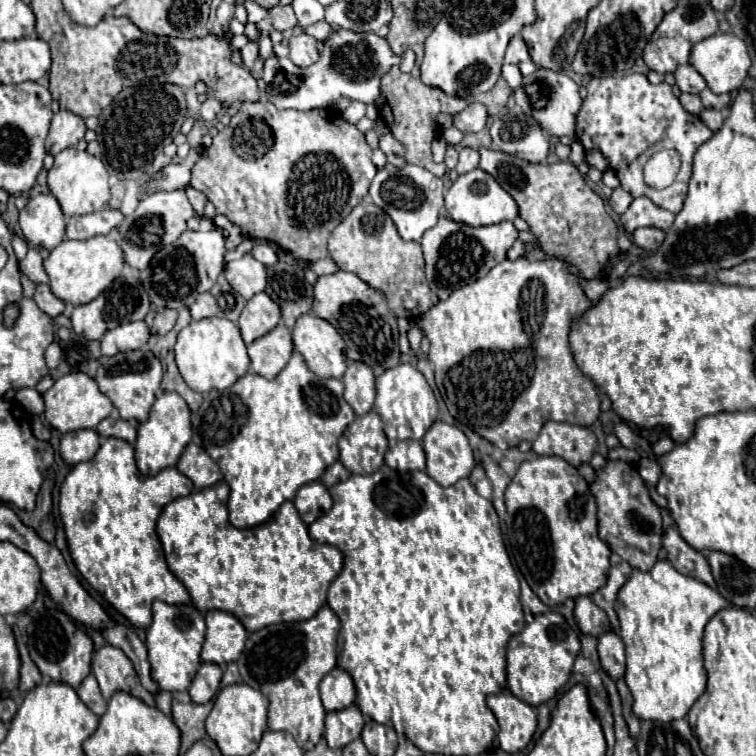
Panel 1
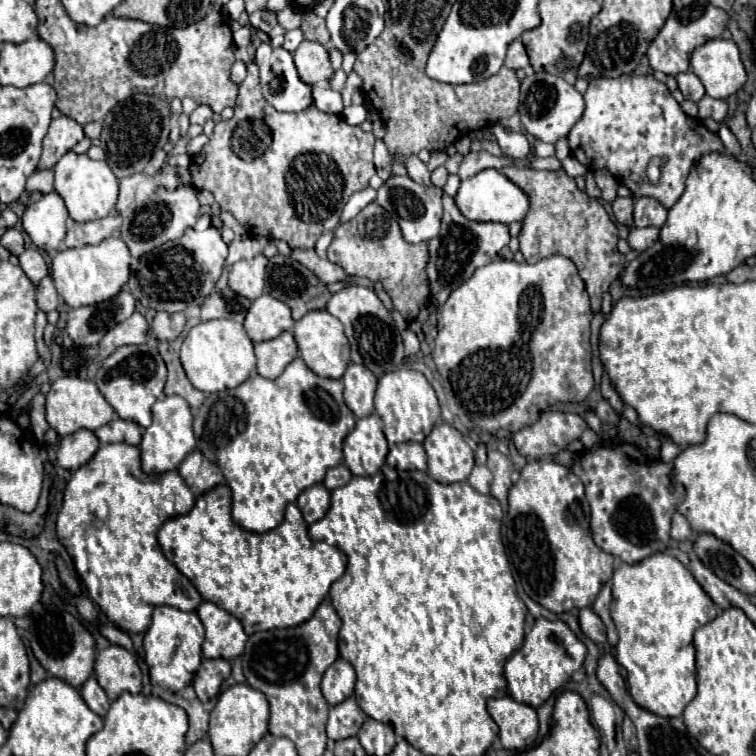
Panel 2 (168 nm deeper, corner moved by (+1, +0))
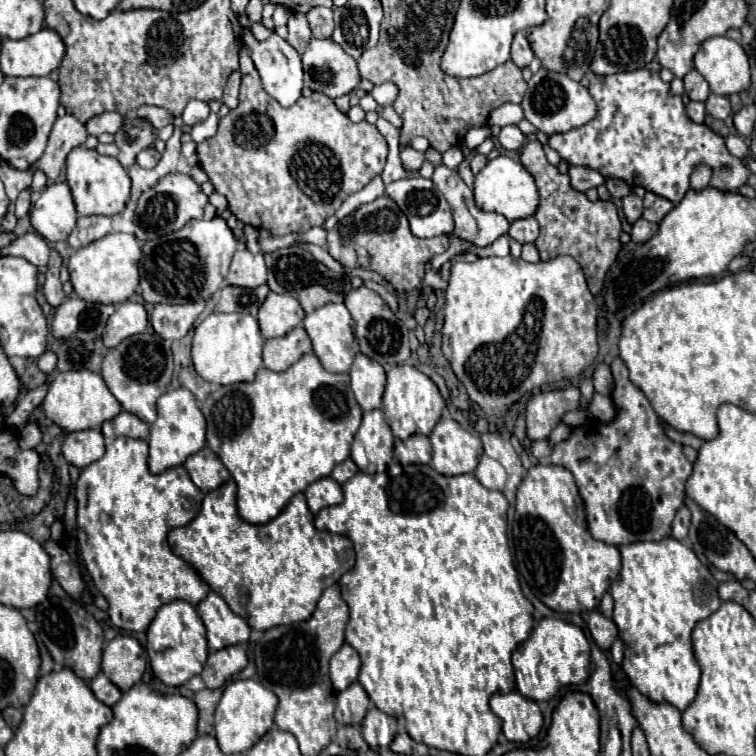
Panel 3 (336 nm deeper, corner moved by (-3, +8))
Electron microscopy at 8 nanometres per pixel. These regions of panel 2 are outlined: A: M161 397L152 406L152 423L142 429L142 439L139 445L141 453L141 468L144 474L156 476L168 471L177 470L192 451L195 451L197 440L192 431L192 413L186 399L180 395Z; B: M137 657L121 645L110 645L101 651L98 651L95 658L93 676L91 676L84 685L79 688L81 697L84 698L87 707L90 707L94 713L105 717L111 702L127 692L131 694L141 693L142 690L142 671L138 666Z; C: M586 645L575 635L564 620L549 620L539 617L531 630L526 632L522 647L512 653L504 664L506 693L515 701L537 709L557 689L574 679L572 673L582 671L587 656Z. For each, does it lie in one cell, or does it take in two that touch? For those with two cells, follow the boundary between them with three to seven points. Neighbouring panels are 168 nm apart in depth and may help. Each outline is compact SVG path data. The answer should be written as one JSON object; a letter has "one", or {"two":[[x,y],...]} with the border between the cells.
{"A":"one","B":{"two":[[94,675],[102,689],[110,702]]},"C":"one"}

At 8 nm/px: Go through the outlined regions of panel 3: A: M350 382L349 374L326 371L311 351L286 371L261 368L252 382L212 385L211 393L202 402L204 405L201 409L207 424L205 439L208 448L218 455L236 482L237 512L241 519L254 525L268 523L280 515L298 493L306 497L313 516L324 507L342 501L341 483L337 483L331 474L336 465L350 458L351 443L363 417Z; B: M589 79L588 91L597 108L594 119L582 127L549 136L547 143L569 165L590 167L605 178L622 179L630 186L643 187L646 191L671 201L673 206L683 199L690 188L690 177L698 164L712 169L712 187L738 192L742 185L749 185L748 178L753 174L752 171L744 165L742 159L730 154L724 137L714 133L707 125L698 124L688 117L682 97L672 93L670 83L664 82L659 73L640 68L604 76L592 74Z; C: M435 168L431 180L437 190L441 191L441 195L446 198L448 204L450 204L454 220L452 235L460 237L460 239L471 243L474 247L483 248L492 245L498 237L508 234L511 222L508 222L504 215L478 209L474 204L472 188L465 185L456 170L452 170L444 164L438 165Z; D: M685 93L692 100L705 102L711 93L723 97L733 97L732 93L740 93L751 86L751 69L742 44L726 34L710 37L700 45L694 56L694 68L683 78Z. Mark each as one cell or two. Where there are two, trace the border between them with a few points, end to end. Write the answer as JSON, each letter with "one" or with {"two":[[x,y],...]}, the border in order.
{"A":{"two":[[330,476],[317,478],[303,492]]},"B":"one","C":"one","D":{"two":[[694,68],[703,76],[711,92]]}}

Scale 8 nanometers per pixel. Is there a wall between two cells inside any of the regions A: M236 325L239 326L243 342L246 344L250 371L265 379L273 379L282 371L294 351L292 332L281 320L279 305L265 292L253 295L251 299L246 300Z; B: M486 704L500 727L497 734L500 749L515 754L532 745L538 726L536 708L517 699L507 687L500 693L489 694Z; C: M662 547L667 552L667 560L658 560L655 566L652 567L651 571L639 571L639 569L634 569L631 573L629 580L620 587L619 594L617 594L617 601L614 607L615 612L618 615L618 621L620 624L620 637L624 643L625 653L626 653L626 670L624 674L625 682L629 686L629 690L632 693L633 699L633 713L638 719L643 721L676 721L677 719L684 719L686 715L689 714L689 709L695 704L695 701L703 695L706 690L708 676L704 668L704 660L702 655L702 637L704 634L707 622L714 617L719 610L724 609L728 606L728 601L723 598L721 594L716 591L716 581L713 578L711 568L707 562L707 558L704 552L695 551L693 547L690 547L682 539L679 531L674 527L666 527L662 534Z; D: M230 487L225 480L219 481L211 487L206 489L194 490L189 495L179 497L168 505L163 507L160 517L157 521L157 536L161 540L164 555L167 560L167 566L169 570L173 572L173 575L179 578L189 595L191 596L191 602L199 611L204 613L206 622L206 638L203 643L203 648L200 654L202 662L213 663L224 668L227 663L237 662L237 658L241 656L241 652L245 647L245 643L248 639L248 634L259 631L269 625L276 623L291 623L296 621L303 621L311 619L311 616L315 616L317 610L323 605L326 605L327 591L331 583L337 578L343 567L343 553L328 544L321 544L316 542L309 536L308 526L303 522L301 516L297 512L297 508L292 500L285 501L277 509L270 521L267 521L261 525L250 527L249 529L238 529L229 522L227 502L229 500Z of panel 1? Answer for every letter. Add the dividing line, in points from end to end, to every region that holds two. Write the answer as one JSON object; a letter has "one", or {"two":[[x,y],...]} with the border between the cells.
{"A":{"two":[[281,322],[263,334],[246,346]]},"B":"one","C":{"two":[[668,559],[670,564],[683,574],[688,574],[698,580],[702,580],[715,588]]},"D":{"two":[[204,614],[212,609],[230,612],[248,633]]}}

